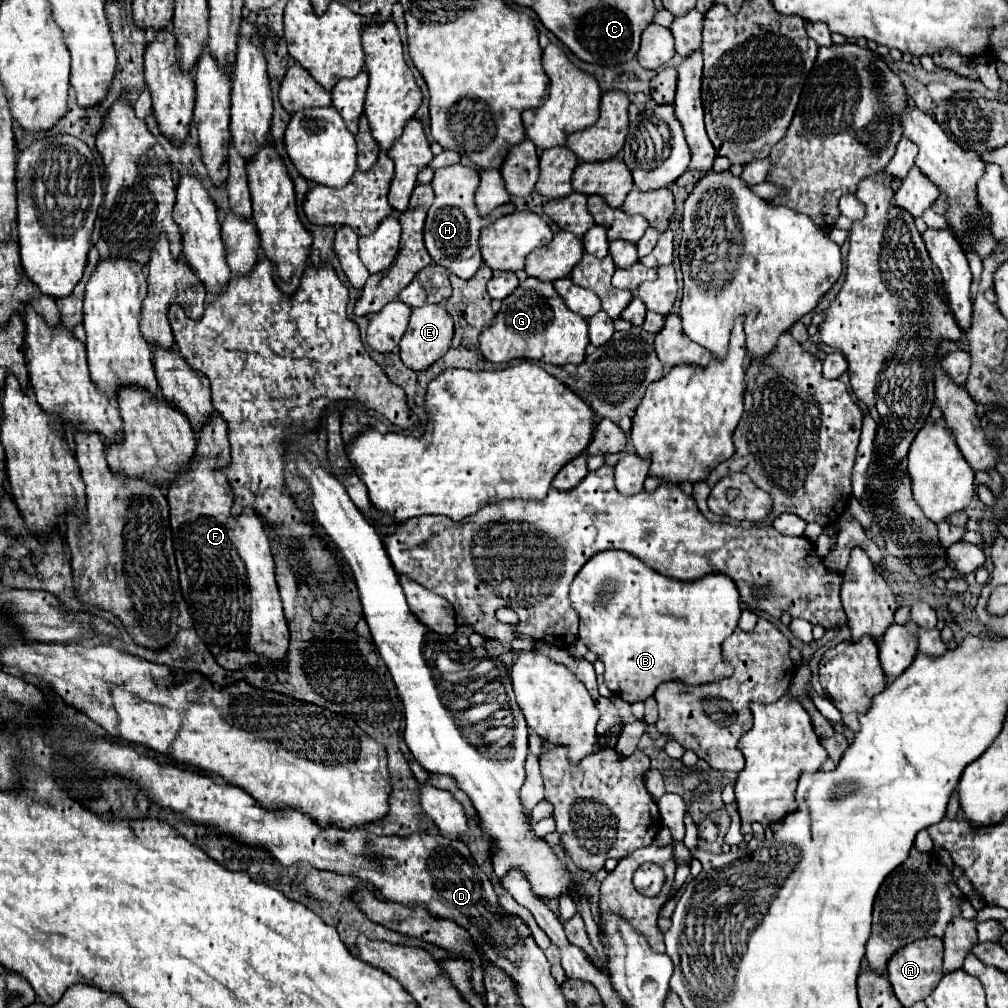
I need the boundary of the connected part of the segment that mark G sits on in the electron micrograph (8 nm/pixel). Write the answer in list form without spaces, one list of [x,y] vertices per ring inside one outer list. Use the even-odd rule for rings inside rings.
[[[535,277],[523,279],[519,287],[507,299],[503,299],[493,325],[487,327],[479,337],[479,349],[483,357],[493,363],[531,359],[559,367],[567,363],[579,365],[585,359],[587,345],[589,337],[585,319],[565,305],[551,281],[541,281]]]

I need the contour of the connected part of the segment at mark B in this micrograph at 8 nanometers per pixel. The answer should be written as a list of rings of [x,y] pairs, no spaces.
[[[601,551],[595,553],[583,567],[581,571],[575,575],[573,583],[571,583],[571,603],[577,609],[581,623],[579,623],[579,641],[587,645],[589,651],[597,653],[597,657],[603,661],[605,665],[605,685],[613,691],[613,695],[617,695],[619,699],[627,701],[627,703],[635,703],[635,701],[645,701],[647,697],[651,697],[657,689],[657,685],[669,681],[669,679],[679,679],[679,681],[687,681],[689,685],[699,685],[705,681],[715,681],[721,677],[727,677],[729,673],[733,673],[733,669],[723,661],[721,657],[721,643],[725,641],[725,637],[729,637],[735,629],[737,629],[737,621],[739,621],[739,613],[741,613],[741,599],[739,599],[739,591],[737,585],[723,573],[715,571],[709,573],[697,581],[675,581],[671,577],[663,577],[661,573],[651,571],[651,567],[647,567],[643,561],[639,561],[635,555],[627,553],[627,551]]]

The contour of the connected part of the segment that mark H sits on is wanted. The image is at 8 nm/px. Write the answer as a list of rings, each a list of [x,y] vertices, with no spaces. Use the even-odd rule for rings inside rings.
[[[449,165],[449,167],[435,169],[431,187],[435,191],[435,201],[427,213],[425,247],[437,265],[449,269],[451,273],[455,273],[461,279],[473,277],[483,263],[481,253],[479,253],[479,243],[477,243],[479,231],[485,225],[493,223],[495,219],[507,215],[509,211],[515,211],[513,203],[511,203],[511,207],[509,205],[499,207],[489,217],[479,217],[479,213],[475,209],[475,201],[473,201],[475,189],[479,187],[479,173],[473,167],[465,167],[465,165]]]

